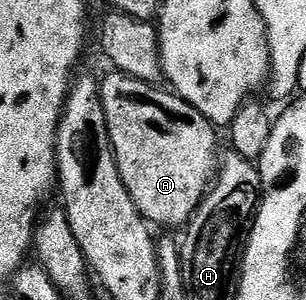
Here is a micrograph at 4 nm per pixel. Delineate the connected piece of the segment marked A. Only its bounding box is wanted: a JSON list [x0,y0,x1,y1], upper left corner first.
[100,73,218,227]

